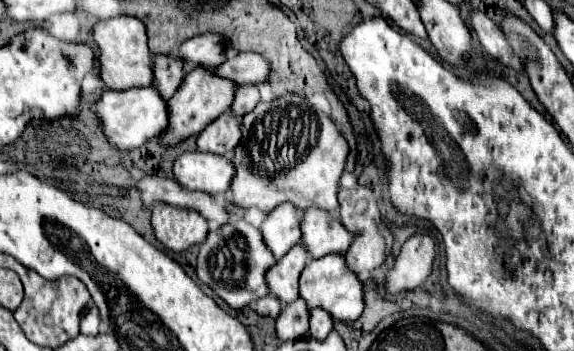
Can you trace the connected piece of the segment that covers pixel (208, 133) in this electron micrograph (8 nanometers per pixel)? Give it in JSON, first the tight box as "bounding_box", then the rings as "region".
{"bounding_box":[197,109,241,155],"region":[[[231,109],[219,115],[213,123],[205,127],[205,131],[197,137],[197,149],[211,151],[219,155],[231,155],[233,149],[241,141],[241,117],[235,115]]]}

